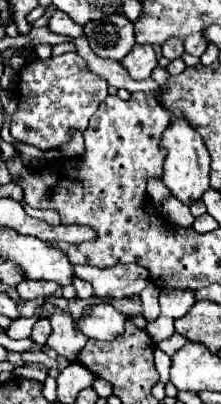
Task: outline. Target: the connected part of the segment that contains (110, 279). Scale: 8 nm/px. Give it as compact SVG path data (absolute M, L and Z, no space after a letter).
M72 265L74 275L94 287L98 299L124 299L140 293L148 283L148 271L140 265L114 265L98 269L92 265Z

